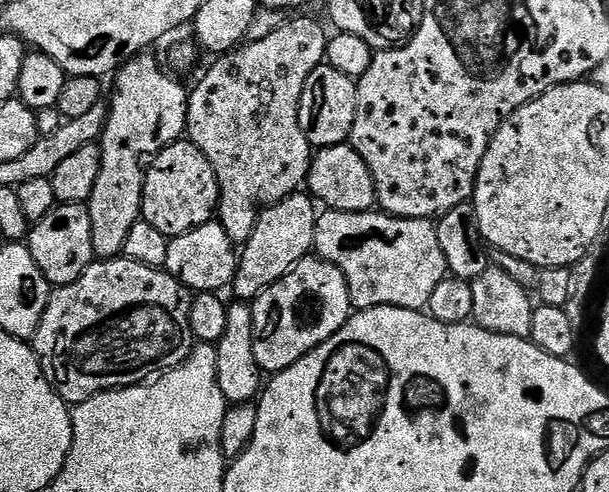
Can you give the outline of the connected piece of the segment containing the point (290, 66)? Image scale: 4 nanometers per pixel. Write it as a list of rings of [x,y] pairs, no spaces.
[[[310,16],[287,19],[268,38],[246,42],[232,52],[219,55],[206,72],[206,77],[188,92],[188,114],[185,135],[212,162],[218,183],[218,223],[228,230],[235,246],[245,244],[256,226],[256,218],[269,204],[288,198],[307,183],[310,174],[312,146],[300,130],[300,98],[304,82],[326,58],[328,32]]]

